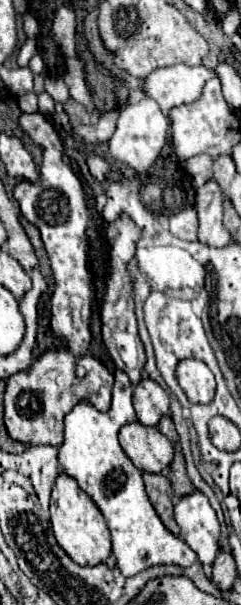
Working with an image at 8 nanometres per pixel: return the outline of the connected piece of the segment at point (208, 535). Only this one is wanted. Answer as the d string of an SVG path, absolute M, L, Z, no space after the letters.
M201 491L181 497L175 503L175 521L181 527L179 537L197 553L199 563L213 565L219 553L219 521Z

